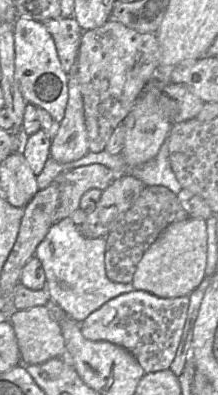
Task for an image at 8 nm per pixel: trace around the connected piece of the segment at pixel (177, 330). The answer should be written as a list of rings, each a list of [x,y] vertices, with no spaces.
[[[142,290],[121,294],[92,312],[81,325],[82,335],[92,341],[108,341],[128,350],[139,362],[145,373],[169,369],[178,349],[190,304],[189,295],[159,298]]]

